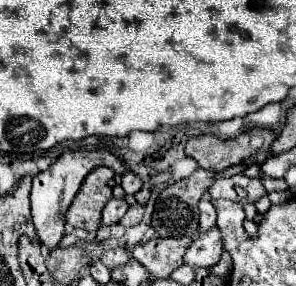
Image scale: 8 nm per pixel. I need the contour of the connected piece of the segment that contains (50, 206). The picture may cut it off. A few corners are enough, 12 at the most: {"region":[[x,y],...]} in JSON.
{"region":[[66,151],[32,181],[32,221],[52,251],[64,237],[64,213],[84,177],[110,151]]}

